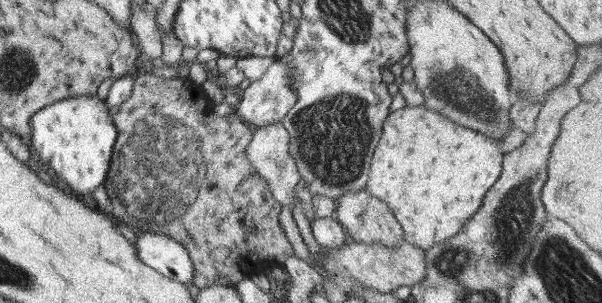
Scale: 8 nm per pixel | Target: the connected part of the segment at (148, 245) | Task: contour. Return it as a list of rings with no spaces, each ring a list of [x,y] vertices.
[[[140,233],[135,243],[138,257],[162,275],[186,284],[193,282],[195,267],[182,243],[164,234]]]

